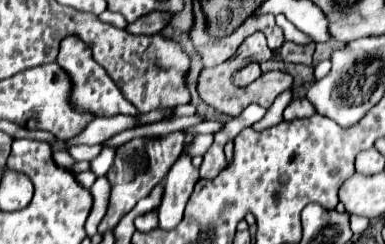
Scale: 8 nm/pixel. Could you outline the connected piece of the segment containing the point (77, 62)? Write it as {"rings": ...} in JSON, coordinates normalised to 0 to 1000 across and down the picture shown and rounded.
{"rings":[[[179,143],[158,168],[158,201],[148,225],[148,258],[179,291],[179,307],[195,332],[195,373],[190,373],[190,422],[200,430],[200,447],[226,447],[226,455],[247,455],[252,480],[262,471],[361,471],[361,488],[371,488],[371,504],[408,504],[413,488],[403,471],[371,471],[361,463],[335,414],[325,414],[319,381],[309,373],[309,357],[283,324],[283,307],[268,291],[268,275],[257,275],[257,258],[247,258],[236,201],[195,143]]]}

